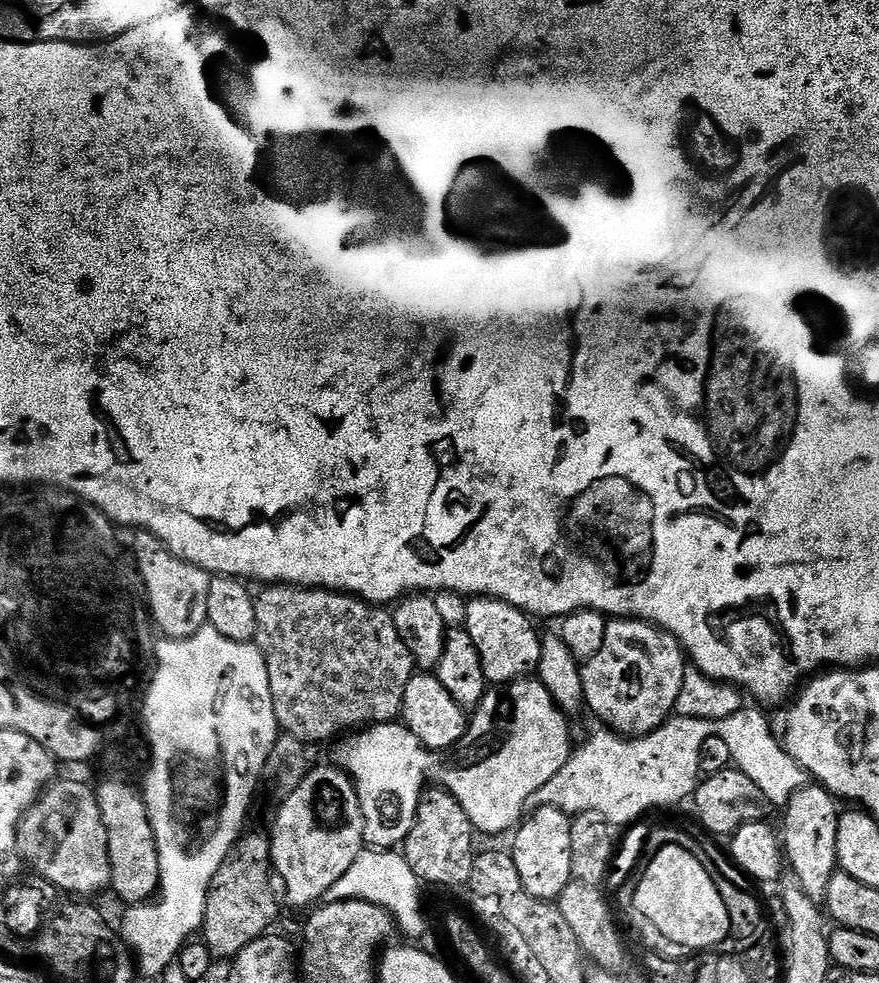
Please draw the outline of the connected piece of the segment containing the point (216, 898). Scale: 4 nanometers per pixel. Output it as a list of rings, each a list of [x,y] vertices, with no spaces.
[[[252,832],[241,835],[233,843],[231,850],[226,853],[222,866],[216,868],[214,882],[208,884],[208,893],[206,894],[206,910],[202,917],[202,943],[208,947],[213,961],[231,962],[235,960],[237,954],[246,950],[250,942],[260,939],[269,931],[268,928],[276,920],[280,908],[276,905],[276,896],[272,893],[272,884],[268,881],[268,872],[270,876],[270,859],[272,846],[267,835],[259,836]]]

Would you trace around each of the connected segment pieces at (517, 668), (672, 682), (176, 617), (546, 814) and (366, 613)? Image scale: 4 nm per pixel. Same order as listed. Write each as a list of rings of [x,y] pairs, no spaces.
[[[472,598],[467,605],[463,631],[470,634],[470,642],[474,642],[474,650],[478,650],[485,681],[492,686],[507,686],[531,677],[540,666],[542,643],[542,636],[532,625],[535,623],[504,600]]]
[[[615,619],[608,625],[602,650],[598,650],[598,654],[594,654],[594,658],[590,658],[580,670],[587,711],[592,711],[604,723],[601,725],[607,726],[621,737],[646,736],[655,728],[661,728],[664,721],[675,713],[685,671],[686,653],[669,632],[645,620]]]
[[[140,534],[130,544],[130,555],[142,592],[148,595],[148,608],[152,611],[152,620],[164,631],[170,640],[189,640],[198,634],[208,622],[206,606],[210,599],[211,575],[205,574],[177,559],[163,544],[147,535]]]
[[[538,808],[531,814],[532,820],[525,819],[514,832],[516,837],[510,845],[514,866],[518,866],[518,878],[522,878],[522,886],[526,886],[531,896],[556,902],[559,901],[562,890],[573,883],[570,866],[572,820],[569,813],[560,812],[557,808]]]
[[[268,586],[263,590],[261,596],[255,597],[254,643],[266,662],[272,717],[281,733],[311,746],[374,724],[391,724],[403,713],[406,686],[412,681],[414,665],[387,611],[327,590],[295,586]]]

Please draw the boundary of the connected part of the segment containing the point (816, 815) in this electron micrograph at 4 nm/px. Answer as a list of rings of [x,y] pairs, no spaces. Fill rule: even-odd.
[[[805,786],[790,797],[783,805],[784,834],[782,830],[782,852],[786,857],[787,867],[794,875],[795,883],[802,886],[802,890],[811,900],[823,901],[826,886],[830,878],[838,870],[836,862],[836,838],[838,836],[838,822],[841,813],[836,812],[838,801],[825,788],[819,786]]]

